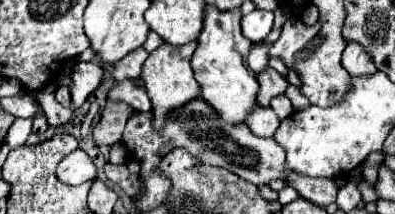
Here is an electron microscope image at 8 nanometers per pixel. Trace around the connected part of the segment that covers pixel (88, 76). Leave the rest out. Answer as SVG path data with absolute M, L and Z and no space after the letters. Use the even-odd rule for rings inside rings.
M77 62L73 66L73 88L71 88L71 100L73 106L83 106L83 102L89 98L89 94L101 84L103 80L103 68L93 62Z

